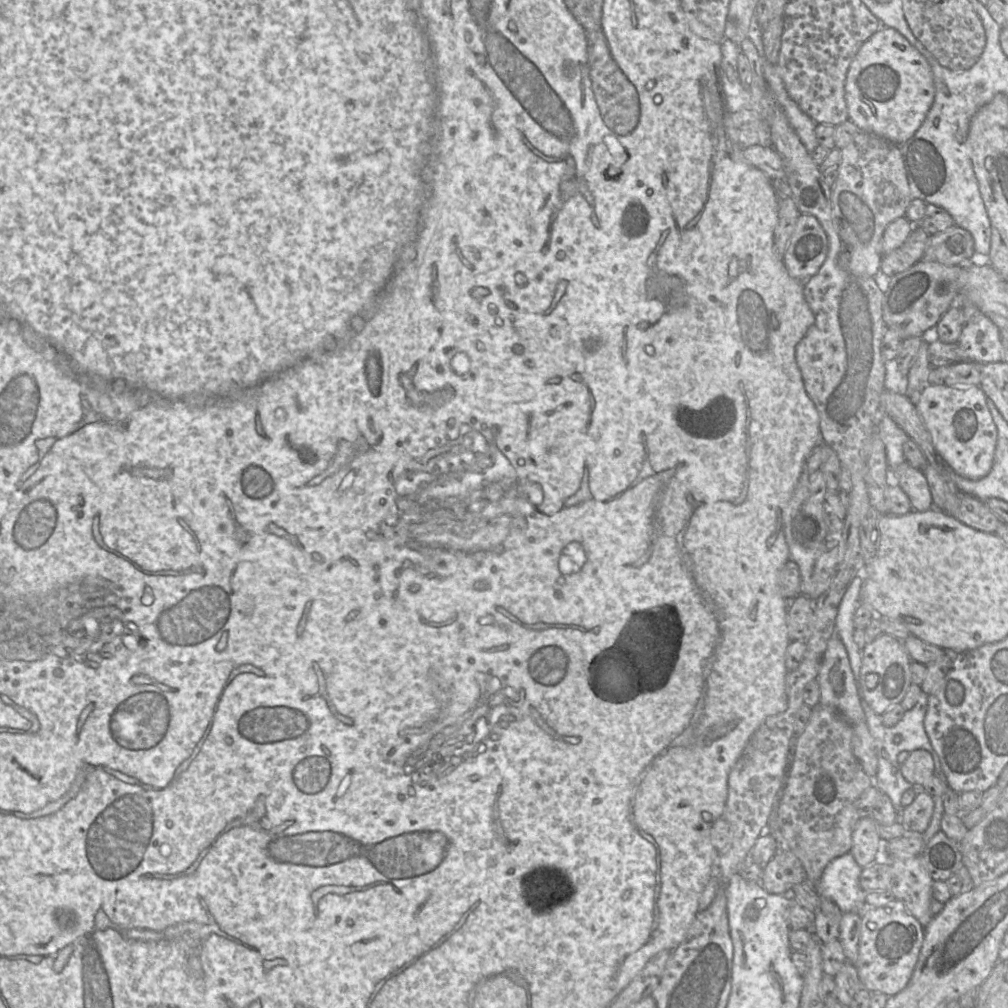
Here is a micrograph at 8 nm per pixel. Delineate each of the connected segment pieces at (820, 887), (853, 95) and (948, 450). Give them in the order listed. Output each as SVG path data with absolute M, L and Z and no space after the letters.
M846 853L828 863L815 890L832 900L843 914L862 913L868 908L865 903L866 893L859 884L862 869L854 857Z
M881 27L858 50L846 76L845 99L851 120L862 132L896 145L910 139L925 120L935 98L933 72L926 58L906 37L891 27Z
M925 385L915 406L928 430L941 460L959 476L979 480L990 472L997 440L997 430L979 386Z

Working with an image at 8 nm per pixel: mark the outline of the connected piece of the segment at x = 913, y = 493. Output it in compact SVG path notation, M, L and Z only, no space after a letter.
M903 462L893 470L888 469L887 484L892 481L907 495L914 511L924 512L933 508L930 490L921 470Z

